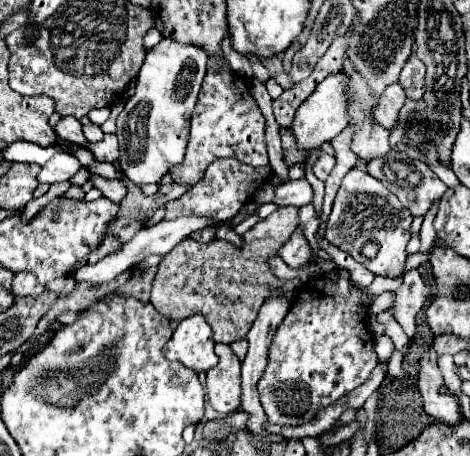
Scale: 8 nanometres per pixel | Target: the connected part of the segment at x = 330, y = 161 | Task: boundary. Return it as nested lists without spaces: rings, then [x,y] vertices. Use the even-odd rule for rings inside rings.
[[[321,153],[319,159],[317,159],[317,163],[313,165],[313,173],[315,173],[317,179],[325,181],[333,167],[335,167],[335,157],[333,157],[333,155],[325,155],[325,153]]]

